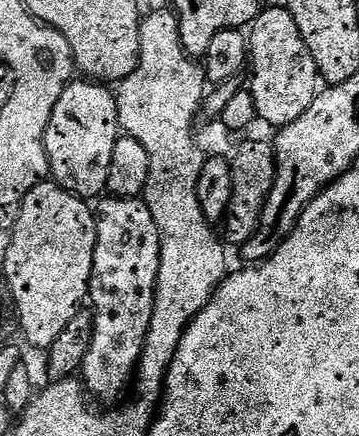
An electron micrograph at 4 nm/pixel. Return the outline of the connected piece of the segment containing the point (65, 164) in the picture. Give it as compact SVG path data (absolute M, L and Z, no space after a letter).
M90 81L72 83L61 90L58 101L50 113L50 119L44 130L44 153L48 158L48 175L51 182L56 183L61 191L73 196L88 195L96 183L96 174L101 174L102 164L110 151L108 139L108 119L110 123L110 108L114 99L109 88L104 85L95 85Z

